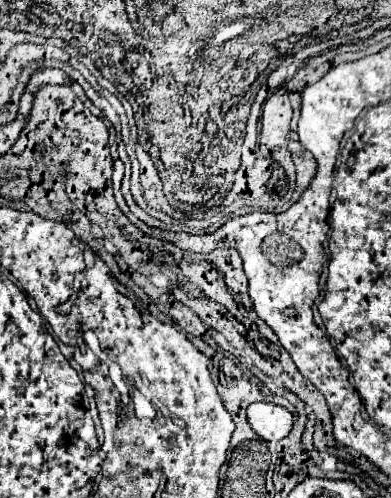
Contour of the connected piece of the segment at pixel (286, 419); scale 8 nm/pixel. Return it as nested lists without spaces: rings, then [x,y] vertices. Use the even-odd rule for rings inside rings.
[[[256,402],[248,406],[248,422],[252,430],[264,438],[264,440],[282,440],[290,434],[294,426],[294,414],[282,406],[276,404],[266,404],[266,402]]]

